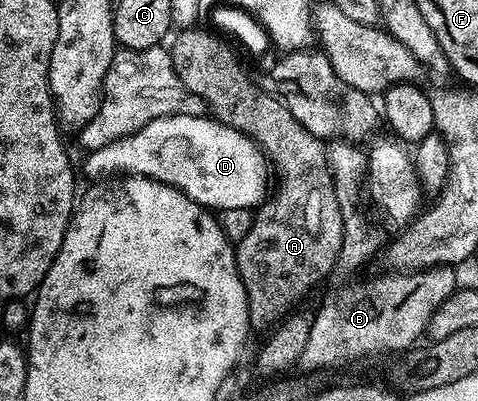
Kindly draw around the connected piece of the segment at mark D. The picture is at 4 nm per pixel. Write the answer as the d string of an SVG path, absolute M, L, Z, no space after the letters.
M208 114L154 118L142 126L142 130L118 138L118 142L110 142L110 146L88 152L86 158L88 161L84 168L90 175L96 176L92 178L106 178L111 174L148 176L163 184L173 184L180 192L186 193L194 202L209 210L234 210L234 206L255 209L264 203L270 192L270 160L264 149L246 133L239 132Z

